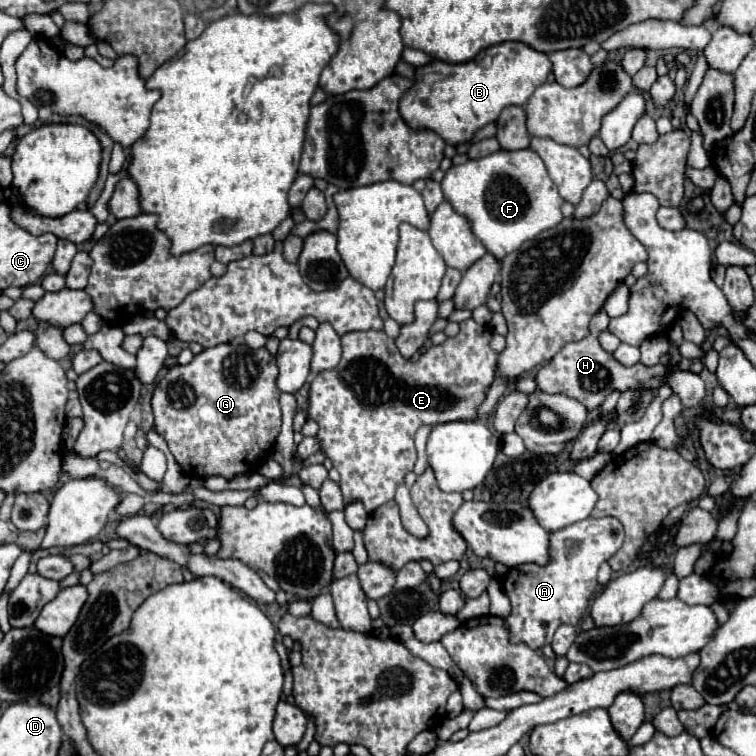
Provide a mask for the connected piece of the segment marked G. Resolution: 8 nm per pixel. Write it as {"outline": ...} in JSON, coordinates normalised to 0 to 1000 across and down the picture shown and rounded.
{"outline":[[[320,448],[270,462],[257,470],[249,483],[222,488],[201,522],[204,570],[220,581],[222,594],[243,628],[262,634],[270,634],[270,628],[291,628],[307,634],[312,628],[325,628],[341,618],[341,610],[357,602],[373,560],[368,533],[370,515],[365,512],[365,501],[368,485],[362,470],[357,470],[352,459],[331,462]]]}

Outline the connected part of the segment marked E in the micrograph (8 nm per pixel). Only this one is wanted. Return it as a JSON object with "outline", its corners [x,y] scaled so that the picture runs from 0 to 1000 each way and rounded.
{"outline":[[[616,422],[608,427],[608,440],[598,448],[590,448],[585,456],[571,456],[569,462],[563,462],[550,478],[545,475],[534,475],[521,454],[521,448],[516,448],[508,438],[474,438],[474,440],[460,440],[452,443],[452,475],[447,480],[447,485],[437,488],[437,491],[423,491],[415,504],[410,507],[410,541],[407,549],[423,562],[421,570],[421,581],[426,583],[426,594],[431,597],[431,602],[439,607],[442,618],[450,626],[450,647],[455,655],[455,663],[460,665],[463,660],[474,660],[481,665],[484,676],[492,679],[497,671],[508,668],[511,663],[521,660],[521,649],[529,639],[534,639],[537,626],[542,626],[548,620],[550,612],[550,594],[548,594],[548,575],[556,565],[561,562],[579,562],[579,560],[590,560],[590,557],[627,557],[632,554],[632,538],[638,536],[638,530],[643,528],[643,520],[656,499],[656,485],[659,485],[659,467],[648,459],[651,451],[651,438],[640,430],[632,430],[627,422]]]}

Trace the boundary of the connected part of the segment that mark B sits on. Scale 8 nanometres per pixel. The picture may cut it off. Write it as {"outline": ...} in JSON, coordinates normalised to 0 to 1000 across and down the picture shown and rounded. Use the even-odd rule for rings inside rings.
{"outline":[[[688,54],[651,60],[619,83],[601,86],[577,78],[550,91],[550,110],[532,128],[529,149],[545,171],[571,171],[590,189],[608,192],[622,187],[635,168],[653,163],[667,142],[693,139],[706,118],[722,107],[725,97],[725,70],[714,70]]]}

